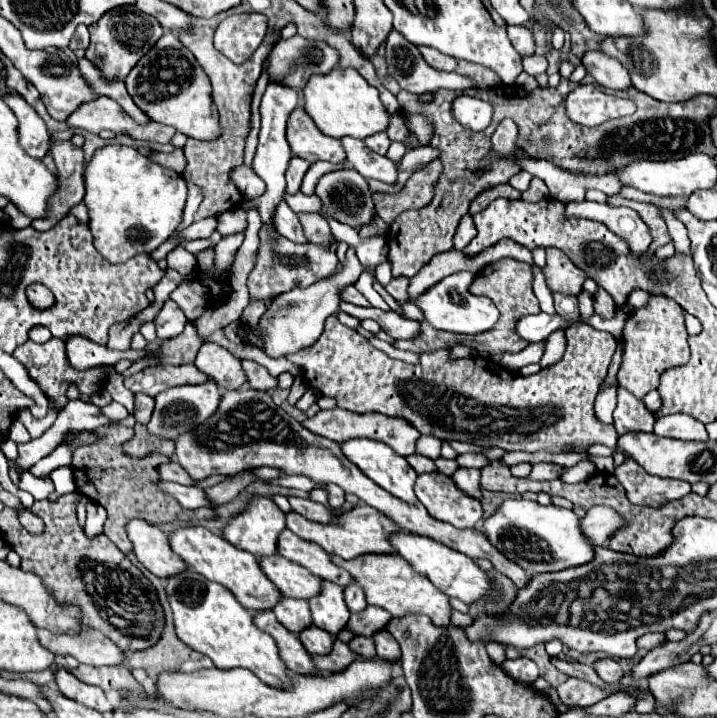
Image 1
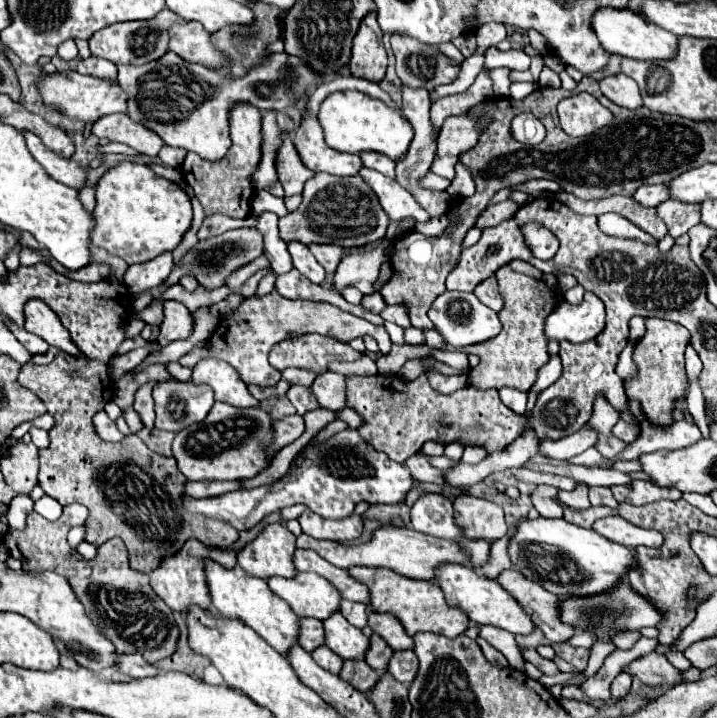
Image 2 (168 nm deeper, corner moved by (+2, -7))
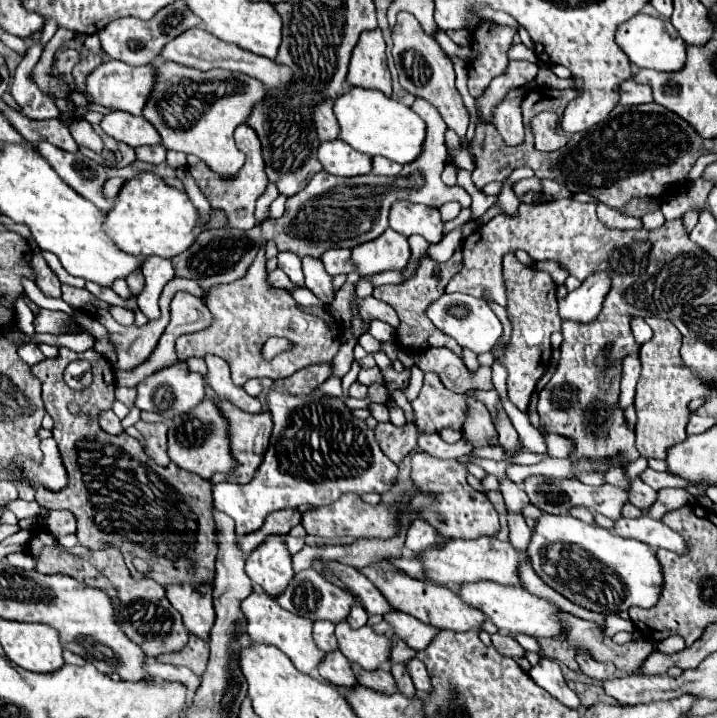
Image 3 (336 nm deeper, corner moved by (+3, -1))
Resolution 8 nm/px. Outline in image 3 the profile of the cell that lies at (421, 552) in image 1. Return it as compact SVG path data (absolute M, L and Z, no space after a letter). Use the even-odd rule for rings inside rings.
M478 581L478 583L462 583L458 589L458 597L466 601L466 605L476 607L486 615L486 619L492 619L492 623L506 631L506 633L526 633L530 637L556 637L562 631L562 625L556 617L560 611L556 605L530 595L520 585L498 585L494 581Z

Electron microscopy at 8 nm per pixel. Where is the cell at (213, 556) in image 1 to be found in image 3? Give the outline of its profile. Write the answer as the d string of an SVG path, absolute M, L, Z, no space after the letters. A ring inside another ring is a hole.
M252 591L242 603L242 613L246 615L246 631L252 637L252 641L262 641L276 645L282 653L290 657L294 667L302 673L314 673L318 663L322 661L324 653L314 645L312 641L312 621L306 621L304 617L294 617L294 613L282 609L274 597L266 597L262 591Z

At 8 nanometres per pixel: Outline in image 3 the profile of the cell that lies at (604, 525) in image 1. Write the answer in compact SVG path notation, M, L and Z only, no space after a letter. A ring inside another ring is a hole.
M646 515L638 517L638 519L618 517L614 521L612 533L620 535L620 537L628 537L628 539L638 539L654 549L668 549L674 553L686 553L686 543L676 531L672 531L662 521L654 521Z

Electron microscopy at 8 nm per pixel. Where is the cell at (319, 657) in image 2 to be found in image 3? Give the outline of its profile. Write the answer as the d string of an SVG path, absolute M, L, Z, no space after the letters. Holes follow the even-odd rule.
M340 651L324 655L322 665L318 665L318 675L340 687L356 685L356 677L350 669L350 661Z

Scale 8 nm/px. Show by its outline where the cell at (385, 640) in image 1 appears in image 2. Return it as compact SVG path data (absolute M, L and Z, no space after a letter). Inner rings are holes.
M399 651L393 655L391 663L389 663L389 673L405 683L405 685L411 685L415 675L417 675L417 669L419 669L419 661L417 661L417 655L413 651Z

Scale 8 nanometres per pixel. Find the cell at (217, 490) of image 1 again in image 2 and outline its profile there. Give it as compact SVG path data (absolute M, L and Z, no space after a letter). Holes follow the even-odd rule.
M297 441L291 443L291 445L287 445L283 451L279 451L279 455L271 461L271 465L269 465L265 471L261 471L261 473L259 473L257 477L253 477L253 479L241 481L243 487L245 487L245 489L251 489L251 487L259 487L259 485L269 485L271 481L277 481L279 477L283 477L283 475L289 471L289 463L291 463L291 459L297 455L297 451L299 451Z

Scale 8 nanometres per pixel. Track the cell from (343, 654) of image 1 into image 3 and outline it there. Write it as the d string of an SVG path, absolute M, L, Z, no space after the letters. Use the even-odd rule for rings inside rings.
M352 665L352 671L354 671L354 675L358 677L358 683L360 683L360 685L366 685L366 687L378 691L378 693L384 693L384 695L396 693L394 677L392 677L386 669L366 671L366 669L362 669L360 665Z

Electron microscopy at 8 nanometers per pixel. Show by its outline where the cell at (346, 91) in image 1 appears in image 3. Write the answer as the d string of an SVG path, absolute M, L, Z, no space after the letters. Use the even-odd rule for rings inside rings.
M350 87L342 97L334 99L334 115L340 123L340 139L352 149L366 153L370 157L382 155L396 163L410 163L418 157L426 133L424 121L404 103L362 87Z

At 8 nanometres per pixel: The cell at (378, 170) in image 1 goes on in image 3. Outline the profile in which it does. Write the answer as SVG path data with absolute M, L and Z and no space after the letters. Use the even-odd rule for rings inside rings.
M402 199L394 201L390 209L390 227L406 237L420 233L430 243L438 243L442 239L442 221L438 209L414 205Z

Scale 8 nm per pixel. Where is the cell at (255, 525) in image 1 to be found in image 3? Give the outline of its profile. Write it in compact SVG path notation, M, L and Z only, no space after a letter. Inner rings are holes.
M270 535L246 559L246 573L256 589L276 597L294 577L292 555L286 549L284 537Z

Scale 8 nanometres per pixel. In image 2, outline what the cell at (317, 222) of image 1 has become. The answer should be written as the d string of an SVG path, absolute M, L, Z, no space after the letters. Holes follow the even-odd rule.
M315 245L309 247L311 253L315 255L315 259L323 265L323 269L327 273L335 273L339 261L343 259L343 249L341 247L331 247L331 245Z

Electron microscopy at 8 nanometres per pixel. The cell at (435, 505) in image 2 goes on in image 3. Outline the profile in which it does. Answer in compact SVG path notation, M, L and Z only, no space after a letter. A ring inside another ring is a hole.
M416 517L408 529L408 537L406 537L406 547L412 553L420 553L428 547L432 547L436 543L438 531L434 529L434 525L430 525L426 519Z

